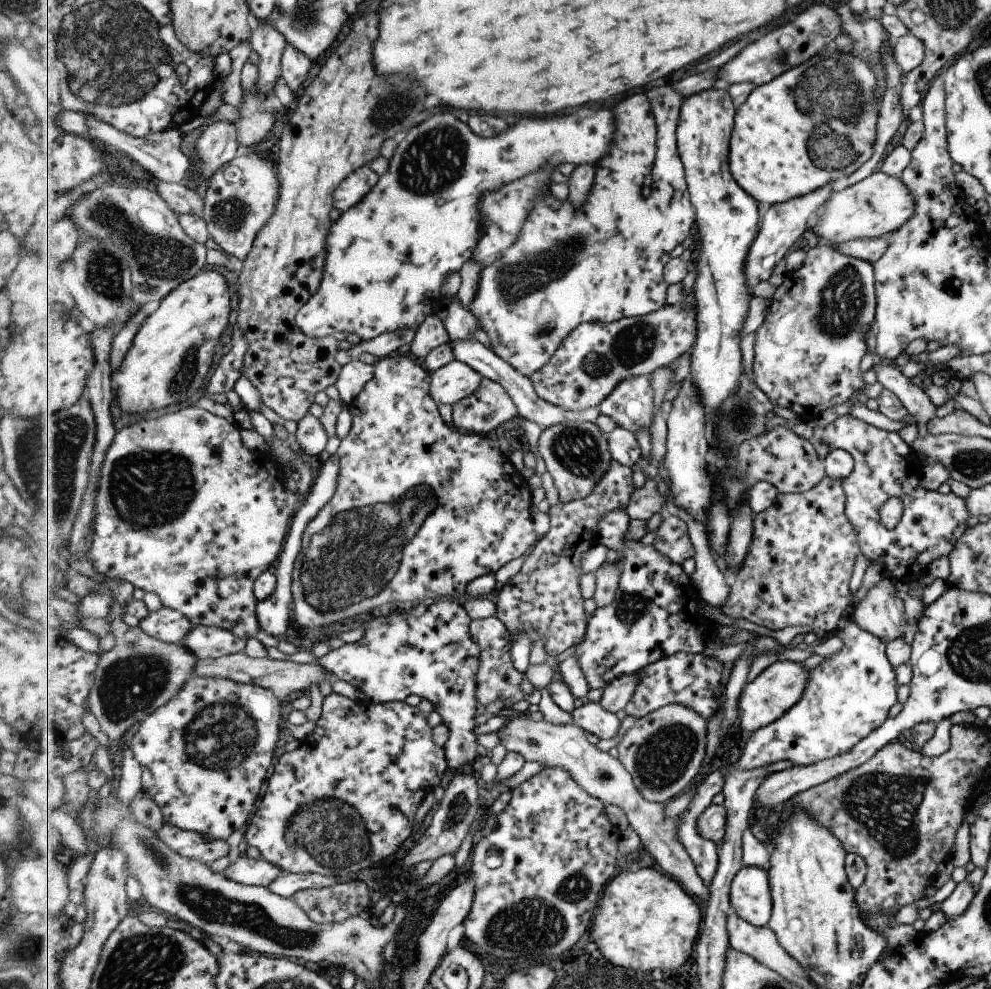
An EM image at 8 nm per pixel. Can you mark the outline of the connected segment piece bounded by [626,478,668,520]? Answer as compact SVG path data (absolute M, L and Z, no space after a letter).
M649 479L633 493L626 510L632 519L649 520L666 505L668 498L657 490L657 482L658 479Z

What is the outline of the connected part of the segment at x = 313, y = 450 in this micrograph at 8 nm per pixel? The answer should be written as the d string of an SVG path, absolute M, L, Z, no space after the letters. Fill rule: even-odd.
M310 412L297 423L297 431L294 435L302 452L305 452L305 457L311 461L316 461L319 454L326 450L330 439L321 419Z

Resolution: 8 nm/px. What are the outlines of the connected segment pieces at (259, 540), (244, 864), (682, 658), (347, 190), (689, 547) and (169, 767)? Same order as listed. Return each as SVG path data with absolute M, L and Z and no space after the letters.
M194 404L162 417L140 420L127 428L122 428L107 450L102 474L99 474L93 544L88 556L93 562L93 568L101 574L106 574L109 580L114 582L126 580L144 592L156 593L163 606L182 612L194 625L226 628L243 640L255 638L257 632L262 630L257 614L260 601L256 596L256 580L278 564L281 553L285 552L285 542L288 541L289 531L293 528L294 518L302 504L301 500L298 500L298 492L289 491L289 477L282 476L282 466L269 452L258 452L245 446L241 440L241 428L234 420L217 416Z
M242 856L234 864L229 865L223 872L227 878L246 885L271 886L277 882L279 874L283 874L283 868L269 862L267 858L254 860Z
M679 652L636 673L639 686L632 696L631 702L624 708L625 713L633 718L643 718L661 707L670 704L682 704L699 712L701 716L711 719L720 710L724 694L728 690L729 680L733 674L731 663L721 663L705 656L703 653L689 654Z
M369 165L355 170L337 188L334 194L335 200L333 200L334 208L339 213L347 212L349 208L355 208L373 190L379 180L380 176Z
M670 515L659 525L653 544L663 555L667 554L671 560L682 564L687 558L697 554L690 537L689 526L679 516Z
M193 677L167 704L161 706L159 710L155 710L151 716L147 717L147 720L140 724L129 747L133 748L137 760L143 766L142 788L161 808L164 821L177 826L177 828L183 828L183 830L205 834L209 838L227 840L235 830L243 828L243 824L247 820L251 820L253 812L255 812L255 804L259 804L257 800L259 800L259 796L262 796L263 784L267 782L267 776L270 776L269 768L273 766L273 760L275 760L273 752L275 752L279 736L281 736L281 728L279 726L281 726L282 702L279 702L279 699L271 690L254 684L243 684L235 682L233 679Z

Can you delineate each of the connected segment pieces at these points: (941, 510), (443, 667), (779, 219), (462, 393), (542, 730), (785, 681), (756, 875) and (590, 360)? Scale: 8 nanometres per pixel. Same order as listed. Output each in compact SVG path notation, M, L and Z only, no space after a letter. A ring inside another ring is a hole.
M843 415L829 422L821 430L821 442L824 442L829 449L841 449L848 452L853 459L853 468L849 476L841 479L844 490L844 514L849 518L853 527L857 530L856 538L860 540L861 554L869 561L869 564L881 562L885 570L893 578L907 578L907 584L913 582L913 576L921 576L921 572L928 572L928 566L935 562L937 558L946 557L957 539L967 529L966 520L969 512L965 508L965 500L955 496L953 493L945 495L937 491L927 490L920 486L923 464L918 455L900 438L895 431L885 431L867 424L853 416ZM887 498L899 498L902 504L902 513L899 522L888 529L881 526L877 510L883 506Z
M439 600L431 604L423 616L417 618L411 612L393 612L387 616L371 617L365 622L365 633L355 643L347 643L319 658L319 665L329 670L336 680L347 681L367 694L376 703L404 701L416 694L426 698L436 707L442 723L448 728L449 738L445 745L445 758L453 775L461 773L462 766L477 759L477 685L481 668L481 646L472 634L472 618L467 614L463 600Z
M829 182L829 185L821 186L820 189L813 190L812 193L805 194L804 197L793 198L792 201L770 206L762 218L760 233L757 235L752 250L747 256L747 264L745 264L745 272L748 274L748 283L751 290L759 282L769 280L773 276L777 264L783 258L786 258L785 256L791 250L791 246L805 234L805 223L808 217L817 212L829 200L831 184L833 182Z
M456 359L432 373L432 396L438 404L454 405L475 394L483 381L480 371Z
M528 715L517 717L497 732L499 742L508 751L519 752L527 761L538 761L548 766L564 767L594 797L601 799L606 805L620 806L628 814L628 822L632 829L640 837L646 850L655 858L656 862L669 874L677 878L679 882L694 897L698 897L704 904L708 904L711 898L709 885L703 882L699 876L695 862L687 848L679 842L677 824L680 816L664 816L663 803L654 803L645 798L637 790L633 775L620 758L613 758L609 752L601 750L596 739L575 724L553 724L544 718L540 721L531 720Z
M775 661L769 665L760 675L756 676L745 686L741 696L741 710L739 726L745 732L753 732L769 726L772 722L785 716L805 696L808 686L810 670L806 670L801 662Z
M741 868L734 878L730 901L741 918L757 927L767 927L774 907L768 870Z
M693 302L693 306L689 308L683 308L682 303L677 305L665 305L661 310L657 312L652 312L651 314L644 315L643 317L627 317L622 318L620 321L613 322L611 325L601 324L601 323L583 323L580 324L567 338L564 340L564 344L560 346L559 350L556 352L555 356L543 369L538 370L535 374L530 376L534 389L537 391L537 394L545 399L547 402L554 404L555 406L561 406L565 410L579 411L587 410L587 408L598 407L601 402L625 380L629 378L637 378L638 376L647 376L653 374L656 370L661 370L661 368L667 368L669 364L675 362L679 356L687 353L689 348L695 346L695 340L697 340L697 332L699 332L699 326L697 324L697 312L694 312L694 308L697 306Z

